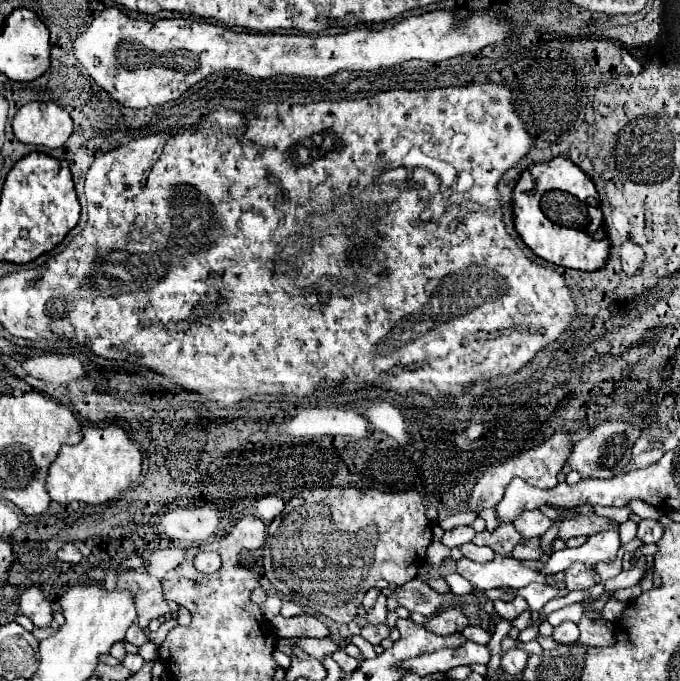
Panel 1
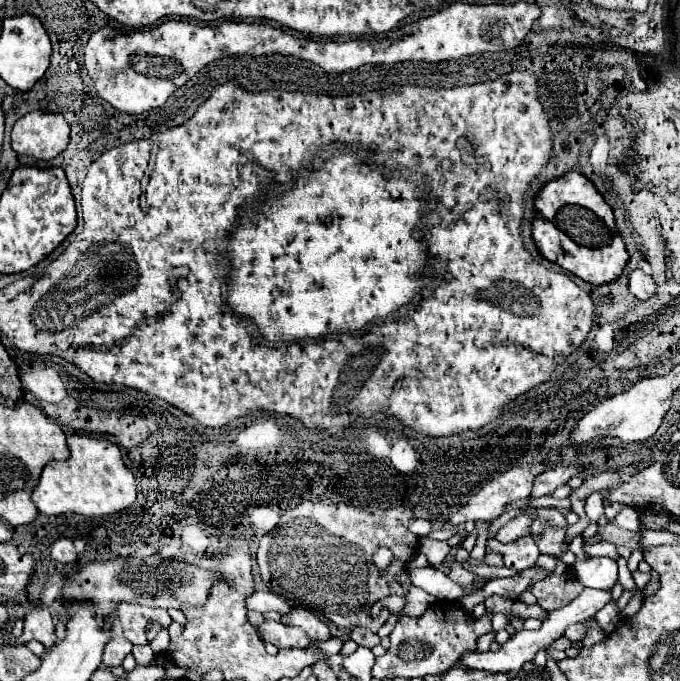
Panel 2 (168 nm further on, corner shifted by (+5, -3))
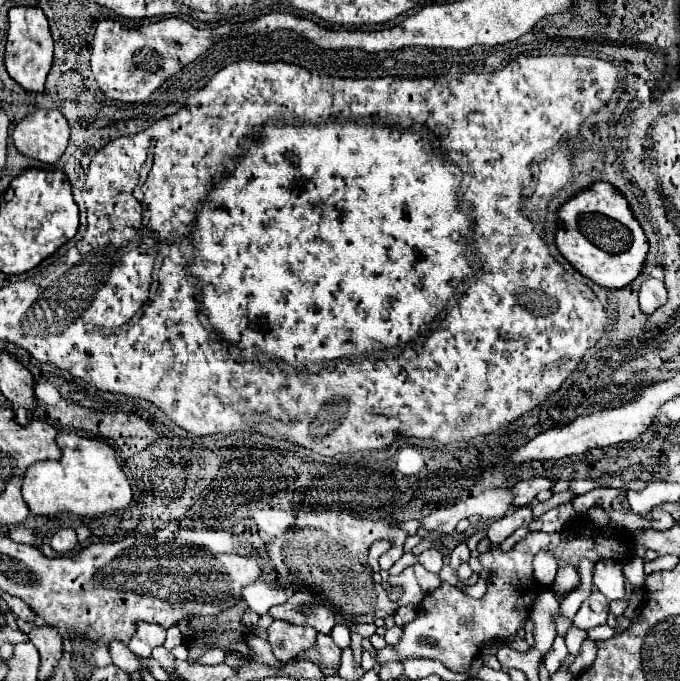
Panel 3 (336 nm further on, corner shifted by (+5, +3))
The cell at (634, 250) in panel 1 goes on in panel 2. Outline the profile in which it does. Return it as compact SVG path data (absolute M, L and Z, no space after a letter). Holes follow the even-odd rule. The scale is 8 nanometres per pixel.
M633 270L629 272L629 290L639 298L647 300L649 296L655 294L655 282L651 276L647 276L643 270Z

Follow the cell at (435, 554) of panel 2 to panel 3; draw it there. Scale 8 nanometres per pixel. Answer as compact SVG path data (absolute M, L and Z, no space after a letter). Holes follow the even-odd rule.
M431 548L431 550L425 550L425 552L419 556L419 562L423 564L425 570L439 574L439 572L441 572L441 566L443 566L443 556L439 554L437 548Z

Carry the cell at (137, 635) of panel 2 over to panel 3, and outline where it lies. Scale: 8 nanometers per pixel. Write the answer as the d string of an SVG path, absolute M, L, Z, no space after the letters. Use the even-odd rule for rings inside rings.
M141 622L137 626L135 638L131 638L131 642L129 642L129 650L141 658L149 658L151 650L155 646L161 646L163 642L165 642L165 630L159 624Z

